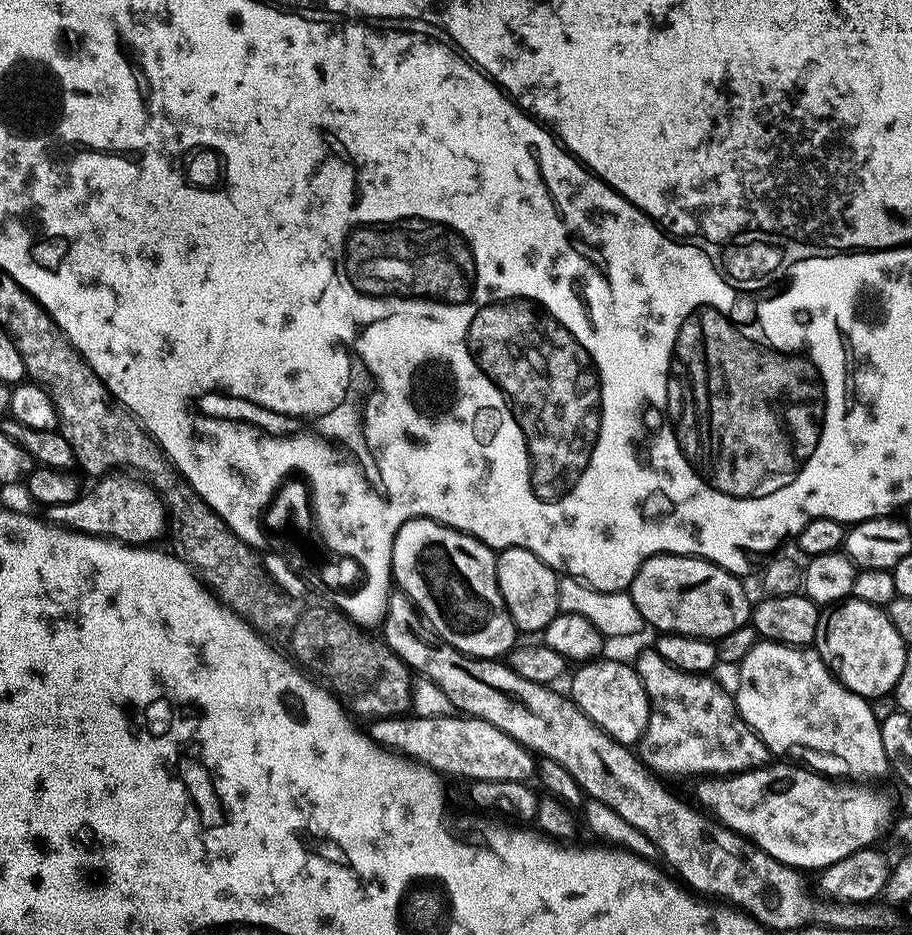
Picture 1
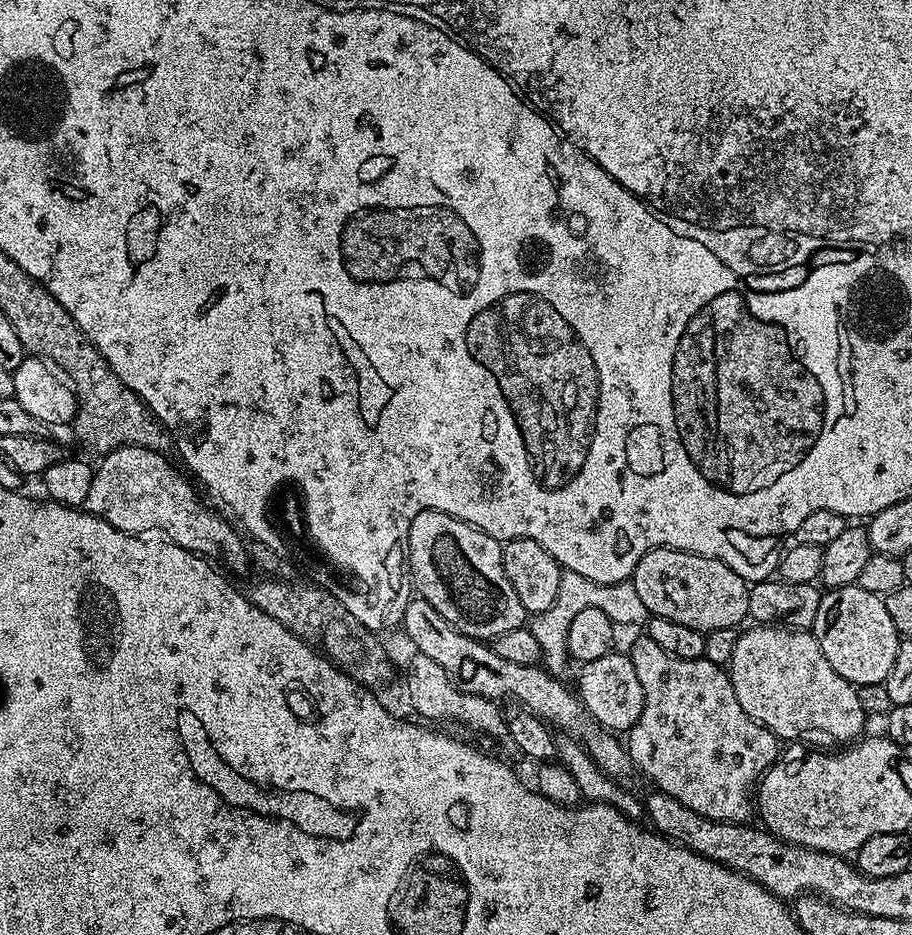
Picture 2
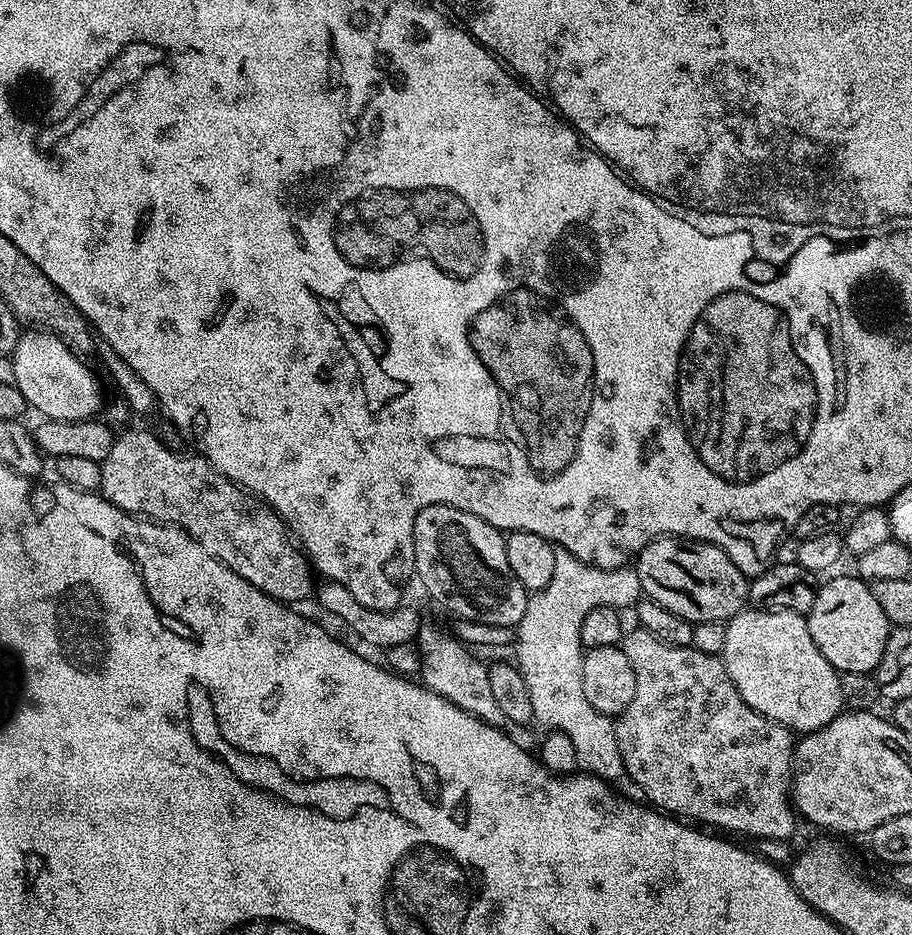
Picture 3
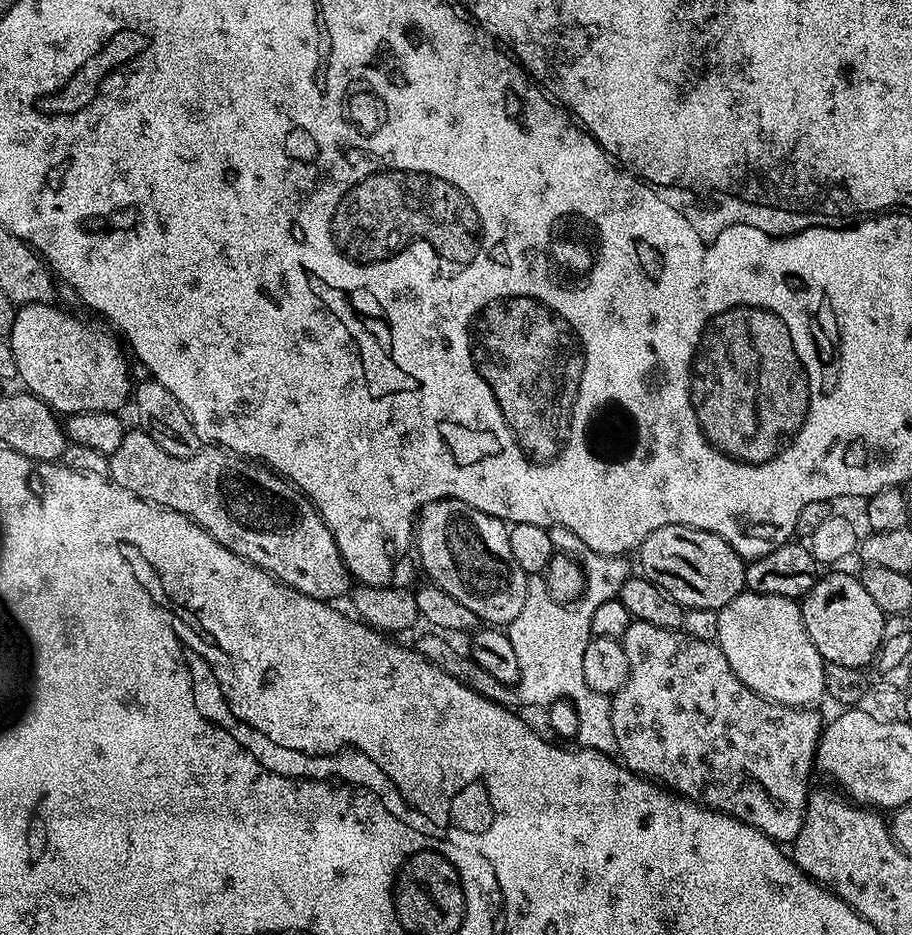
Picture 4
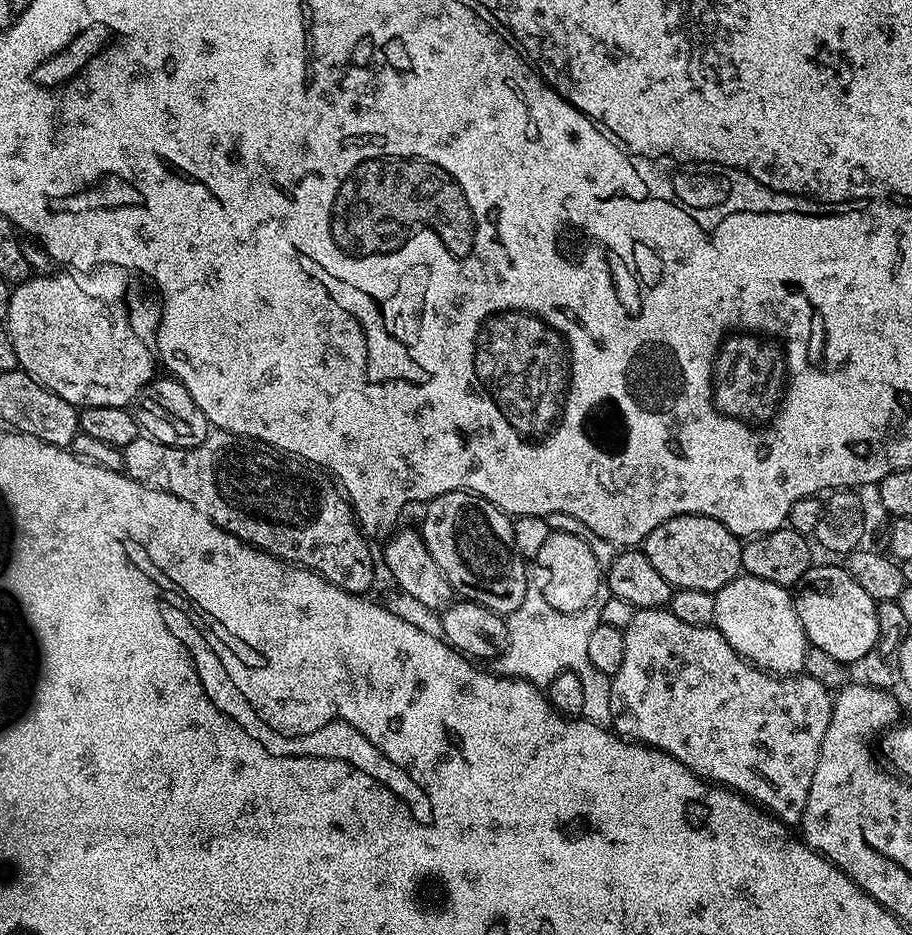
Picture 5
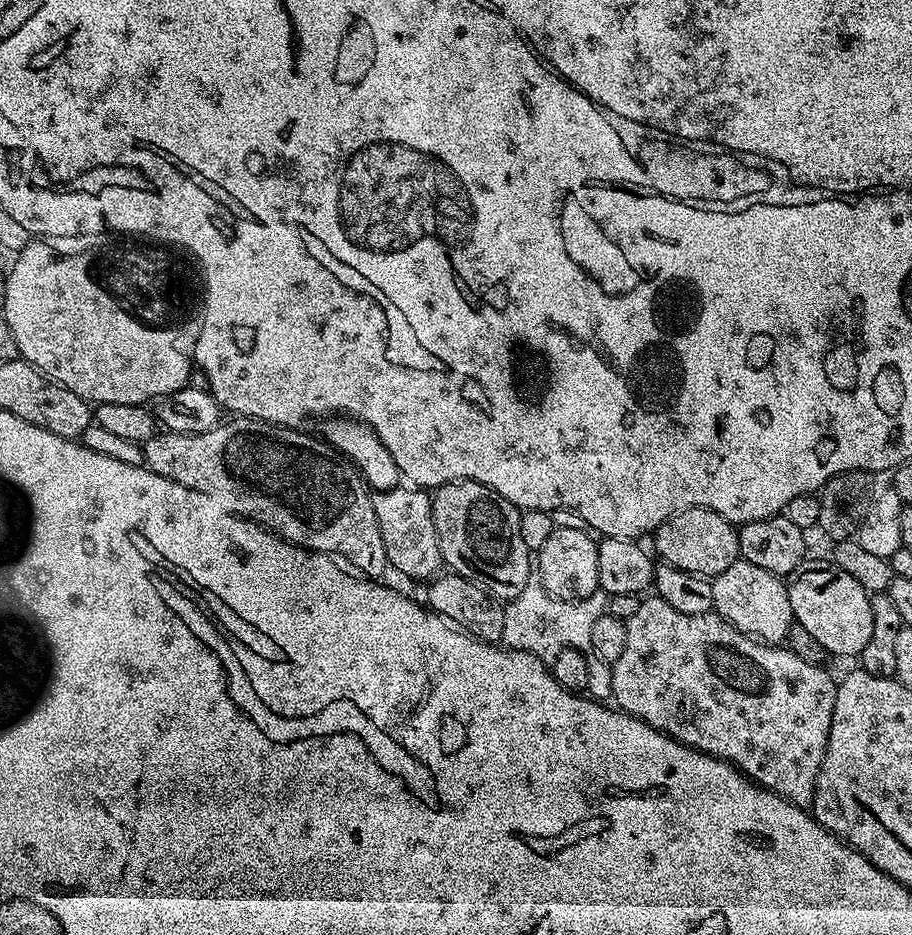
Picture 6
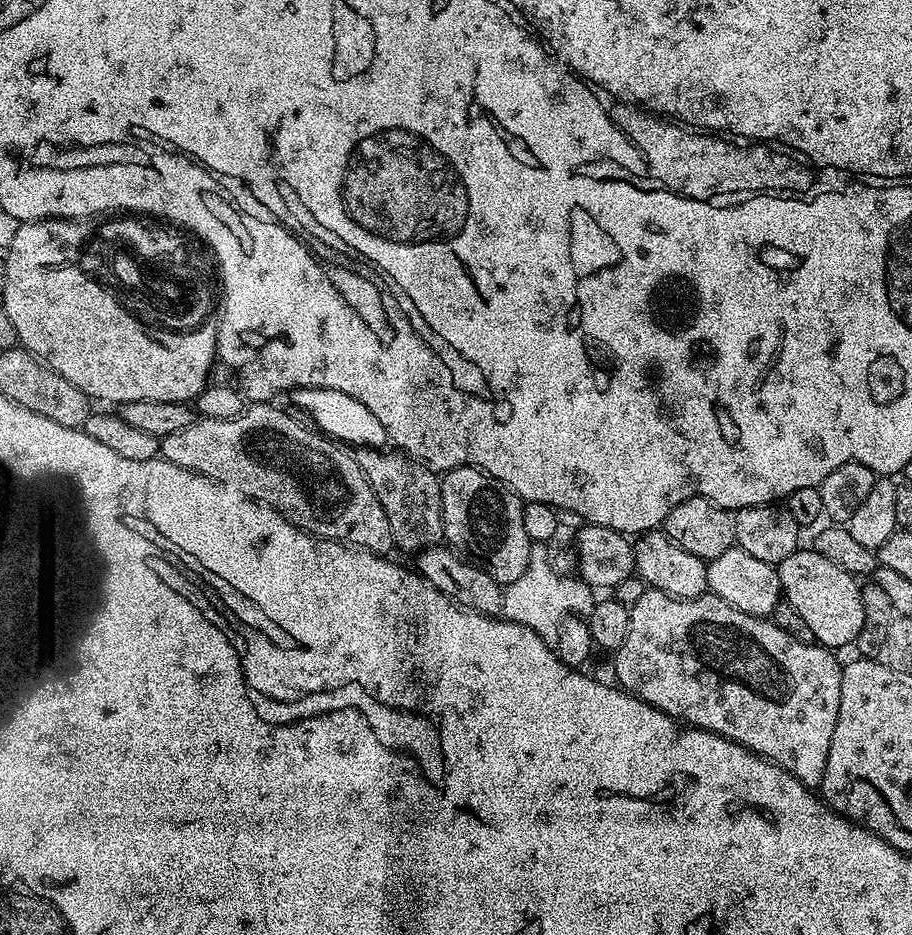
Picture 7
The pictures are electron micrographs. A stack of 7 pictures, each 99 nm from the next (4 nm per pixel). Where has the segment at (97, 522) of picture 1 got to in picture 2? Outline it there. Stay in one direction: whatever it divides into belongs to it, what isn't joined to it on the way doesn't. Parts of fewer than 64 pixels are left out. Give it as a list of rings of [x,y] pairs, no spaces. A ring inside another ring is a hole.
[[[127,444],[103,453],[101,460],[104,461],[100,465],[97,463],[92,473],[90,494],[86,494],[83,511],[110,522],[110,526],[123,532],[163,534],[173,544],[198,556],[213,561],[221,560],[225,569],[246,571],[248,548],[244,545],[245,537],[238,531],[237,525],[231,519],[223,520],[218,513],[211,512],[200,501],[196,493],[197,485],[168,459],[165,453],[150,450],[143,444]]]

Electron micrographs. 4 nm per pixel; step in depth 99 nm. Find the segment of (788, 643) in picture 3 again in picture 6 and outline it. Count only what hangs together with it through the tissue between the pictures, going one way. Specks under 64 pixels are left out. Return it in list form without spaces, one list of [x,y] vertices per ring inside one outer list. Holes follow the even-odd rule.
[[[738,558],[712,580],[712,593],[712,606],[716,615],[730,621],[738,631],[766,644],[779,645],[787,641],[794,621],[788,585],[781,577],[770,570],[762,570],[762,566],[754,566],[754,562]]]

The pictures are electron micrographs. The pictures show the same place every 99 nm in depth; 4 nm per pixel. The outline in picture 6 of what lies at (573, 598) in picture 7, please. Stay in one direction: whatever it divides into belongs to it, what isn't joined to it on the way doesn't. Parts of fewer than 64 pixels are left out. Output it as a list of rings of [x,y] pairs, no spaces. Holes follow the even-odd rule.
[[[529,582],[522,590],[522,594],[518,594],[504,604],[503,643],[509,649],[516,648],[517,653],[529,652],[539,656],[545,662],[551,661],[552,657],[567,648],[588,650],[590,649],[590,634],[594,631],[594,622],[598,622],[598,618],[602,618],[606,614],[609,599],[608,593],[597,590],[592,596],[584,599],[559,600],[547,592],[541,583]]]

